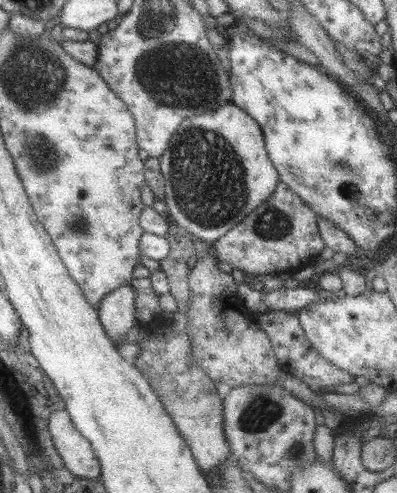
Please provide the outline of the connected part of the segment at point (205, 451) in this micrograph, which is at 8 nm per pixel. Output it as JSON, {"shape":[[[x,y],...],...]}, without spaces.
{"shape":[[[144,324],[139,328],[142,332],[137,336],[136,344],[140,350],[133,365],[148,379],[166,414],[186,442],[198,469],[202,473],[212,472],[216,466],[222,466],[224,460],[232,459],[222,429],[223,400],[216,394],[215,384],[191,359],[190,343],[186,340],[184,330],[176,330],[176,338],[164,340],[164,336],[156,336],[156,340],[152,340],[143,332],[143,328],[146,328]]]}

